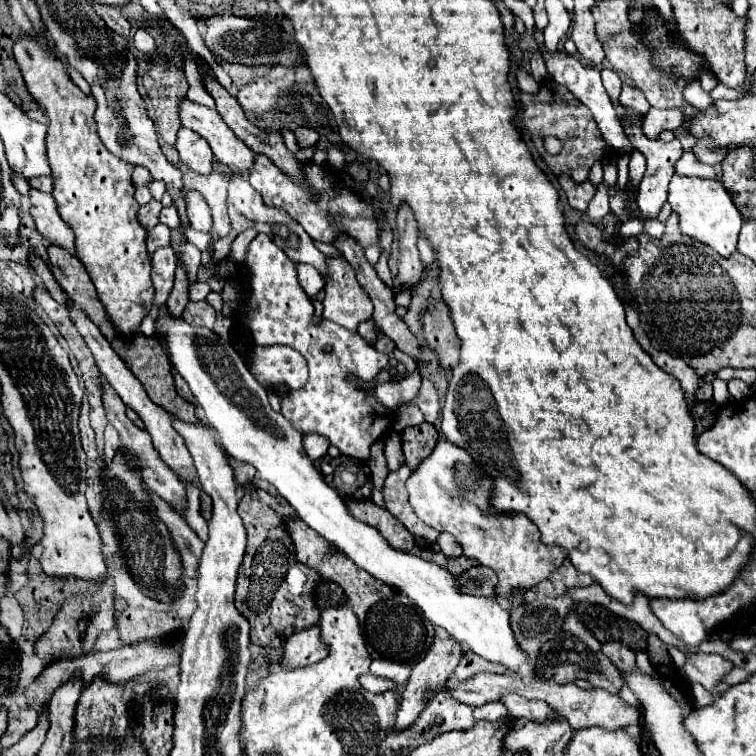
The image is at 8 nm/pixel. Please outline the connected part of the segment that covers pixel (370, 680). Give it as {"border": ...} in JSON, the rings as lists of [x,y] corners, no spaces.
{"border":[[[366,672],[360,676],[360,684],[372,692],[372,694],[382,694],[382,692],[392,692],[392,694],[400,694],[400,686],[384,676],[374,676],[372,672]]]}

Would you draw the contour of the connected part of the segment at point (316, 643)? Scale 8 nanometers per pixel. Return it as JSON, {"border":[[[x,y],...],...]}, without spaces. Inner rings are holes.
{"border":[[[320,626],[304,628],[292,634],[284,642],[284,664],[282,668],[292,670],[298,666],[308,666],[320,662],[328,656],[328,646],[320,640]]]}

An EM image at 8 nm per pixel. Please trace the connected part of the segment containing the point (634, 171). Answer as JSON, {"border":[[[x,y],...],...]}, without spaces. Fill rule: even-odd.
{"border":[[[634,150],[634,152],[632,152],[632,158],[630,158],[630,178],[632,178],[632,184],[634,184],[634,186],[642,180],[644,170],[646,170],[646,160],[644,160],[644,156],[642,156],[642,152]]]}

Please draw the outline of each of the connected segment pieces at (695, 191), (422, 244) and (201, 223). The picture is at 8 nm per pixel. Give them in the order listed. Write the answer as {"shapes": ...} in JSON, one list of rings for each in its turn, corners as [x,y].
{"shapes":[[[[674,174],[668,186],[668,202],[680,216],[680,228],[684,230],[684,234],[712,246],[720,256],[730,256],[732,252],[736,252],[736,240],[742,228],[742,214],[722,182]]],[[[420,236],[418,238],[418,250],[420,250],[420,260],[424,266],[430,266],[434,262],[434,250],[430,248],[426,236]]],[[[182,190],[182,198],[186,202],[186,214],[188,214],[188,220],[190,220],[190,226],[194,230],[200,230],[200,232],[210,232],[212,228],[212,214],[210,214],[210,208],[204,200],[204,196],[196,190]]]]}

